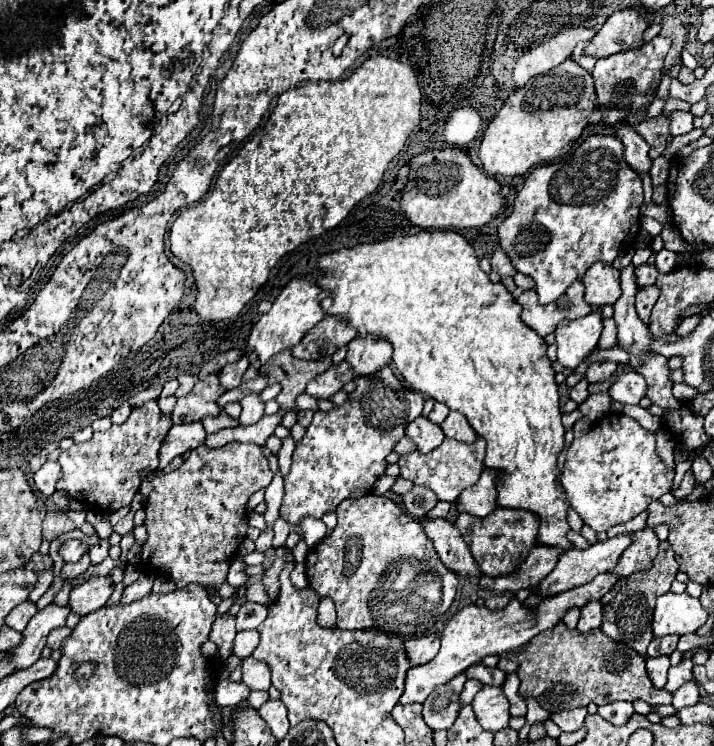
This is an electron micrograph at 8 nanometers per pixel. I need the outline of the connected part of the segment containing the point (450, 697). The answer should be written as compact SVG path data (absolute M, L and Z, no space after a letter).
M458 674L450 682L438 686L424 702L424 722L432 730L448 730L458 716L458 696L464 688L466 676Z

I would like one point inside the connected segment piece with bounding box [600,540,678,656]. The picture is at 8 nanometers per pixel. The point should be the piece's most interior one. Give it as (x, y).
(627, 618)

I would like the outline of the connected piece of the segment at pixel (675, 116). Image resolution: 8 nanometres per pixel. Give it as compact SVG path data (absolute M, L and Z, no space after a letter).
M676 110L672 112L672 120L670 120L670 136L678 136L678 134L686 134L690 132L694 126L692 126L692 112L682 112L682 110Z

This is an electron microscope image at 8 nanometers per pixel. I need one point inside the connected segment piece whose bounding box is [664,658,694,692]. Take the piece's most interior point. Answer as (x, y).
(677, 675)

